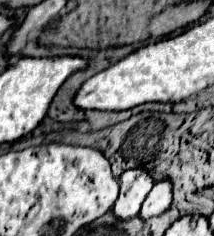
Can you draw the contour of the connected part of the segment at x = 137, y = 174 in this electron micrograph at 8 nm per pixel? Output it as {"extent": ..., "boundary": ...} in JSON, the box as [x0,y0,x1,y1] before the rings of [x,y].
{"extent":[114,169,154,219],"boundary":[[[128,169],[120,175],[120,197],[114,203],[114,215],[118,219],[130,219],[140,213],[146,193],[154,187],[154,177],[146,169]]]}

